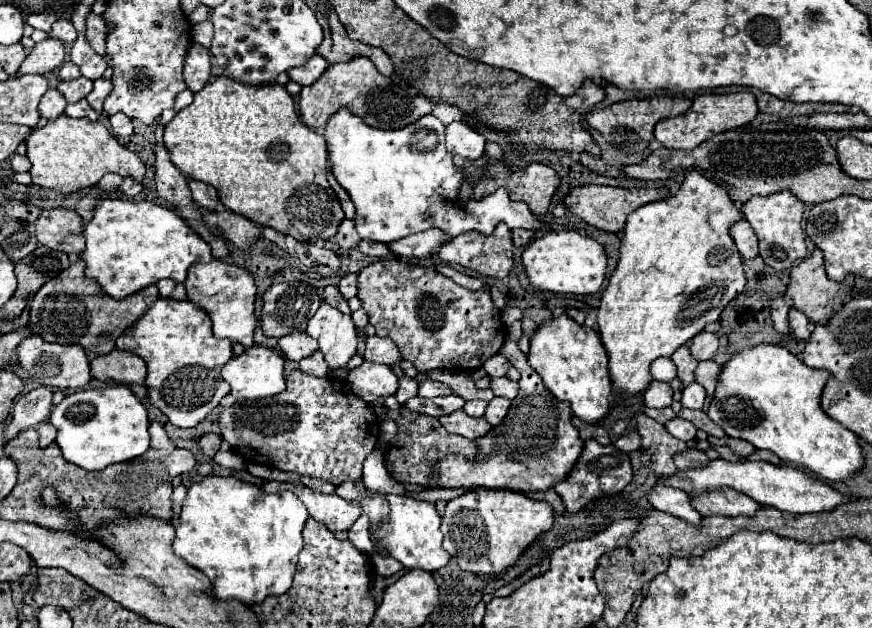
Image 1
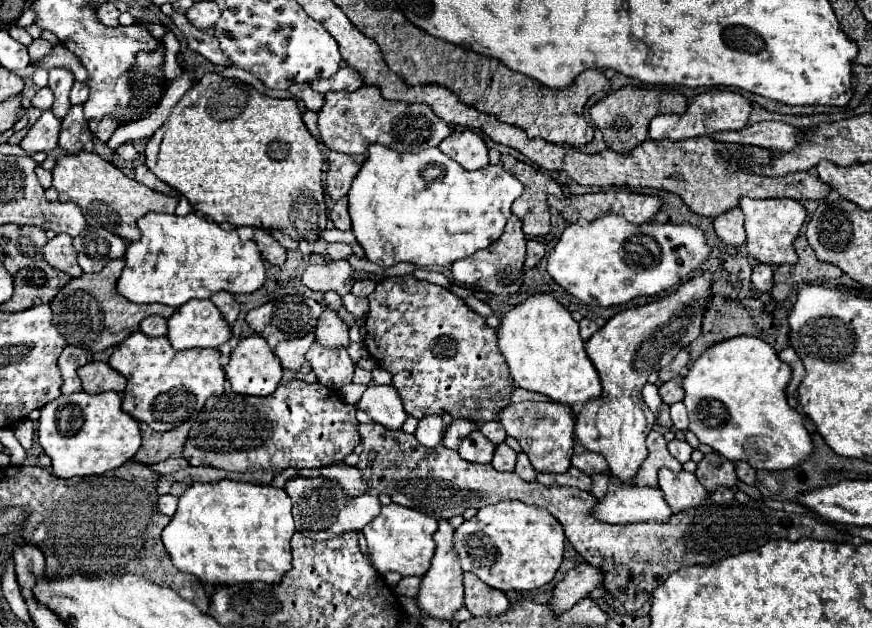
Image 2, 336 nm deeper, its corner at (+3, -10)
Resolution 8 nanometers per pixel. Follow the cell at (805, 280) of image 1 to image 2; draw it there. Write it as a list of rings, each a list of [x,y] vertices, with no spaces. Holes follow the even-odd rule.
[[[799,236],[793,242],[793,248],[799,256],[795,264],[783,264],[773,274],[773,290],[771,296],[777,302],[783,302],[795,284],[809,284],[821,278],[837,278],[841,276],[841,270],[837,266],[831,266],[827,262],[819,262],[813,254],[813,248],[807,244],[805,236]]]

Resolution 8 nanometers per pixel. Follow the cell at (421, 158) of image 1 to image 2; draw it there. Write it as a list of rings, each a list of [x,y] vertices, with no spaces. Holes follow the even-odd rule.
[[[371,144],[369,156],[355,176],[347,198],[353,234],[363,246],[367,260],[381,268],[389,268],[399,262],[411,262],[421,268],[435,264],[447,266],[493,244],[503,234],[503,228],[511,218],[511,204],[521,194],[523,184],[503,170],[503,166],[489,164],[469,172],[445,156],[439,148],[429,148],[417,154],[401,154],[381,144]]]

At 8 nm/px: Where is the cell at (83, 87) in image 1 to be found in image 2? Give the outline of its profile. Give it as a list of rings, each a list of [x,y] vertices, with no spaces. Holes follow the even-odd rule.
[[[51,110],[43,112],[41,118],[31,126],[31,130],[27,132],[27,136],[21,140],[21,148],[27,154],[35,154],[35,152],[49,152],[57,146],[59,140],[59,130],[61,130],[61,122],[53,116]]]

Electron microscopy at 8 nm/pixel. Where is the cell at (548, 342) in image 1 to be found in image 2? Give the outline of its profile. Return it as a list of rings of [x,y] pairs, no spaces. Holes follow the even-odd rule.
[[[535,294],[511,308],[501,324],[497,326],[497,346],[503,352],[507,366],[511,370],[511,376],[519,388],[525,388],[529,392],[539,392],[549,396],[555,402],[569,404],[569,406],[583,406],[591,398],[601,396],[601,382],[597,376],[597,370],[589,356],[585,354],[585,342],[579,336],[579,324],[571,318],[569,310],[559,304],[551,294]]]

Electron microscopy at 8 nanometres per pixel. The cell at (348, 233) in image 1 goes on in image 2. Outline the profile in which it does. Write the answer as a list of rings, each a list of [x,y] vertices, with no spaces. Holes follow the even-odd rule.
[[[347,196],[339,198],[331,210],[331,220],[337,230],[351,230],[351,218],[347,212]]]

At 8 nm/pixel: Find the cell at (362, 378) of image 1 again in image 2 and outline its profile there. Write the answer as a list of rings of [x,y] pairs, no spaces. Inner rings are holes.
[[[377,384],[367,386],[357,408],[367,412],[373,418],[373,422],[389,430],[401,430],[407,420],[403,402],[399,400],[399,394],[395,392],[393,386],[377,386]]]

